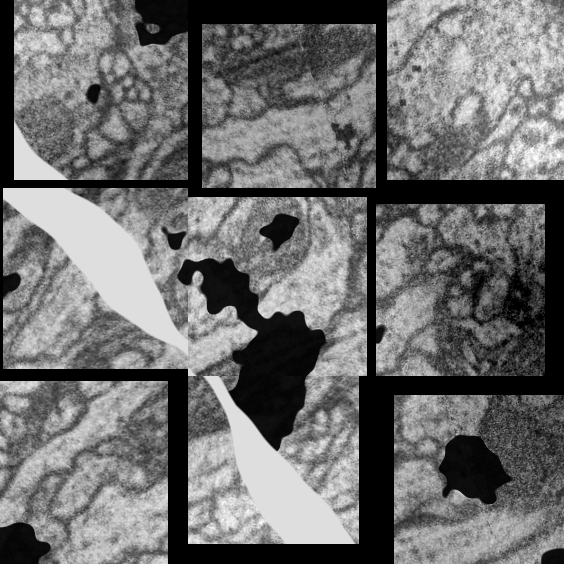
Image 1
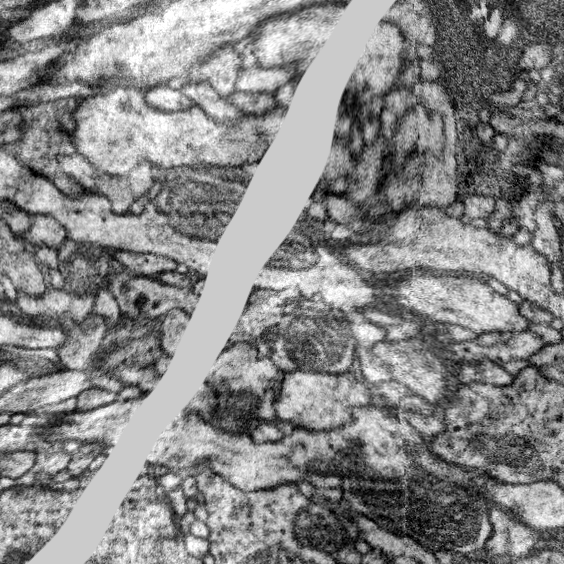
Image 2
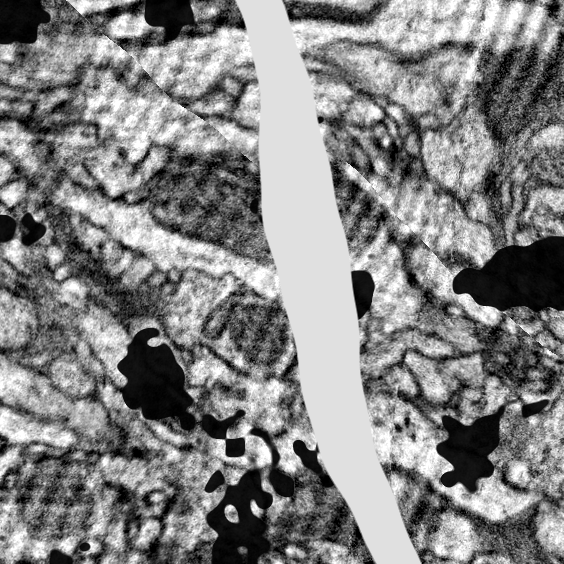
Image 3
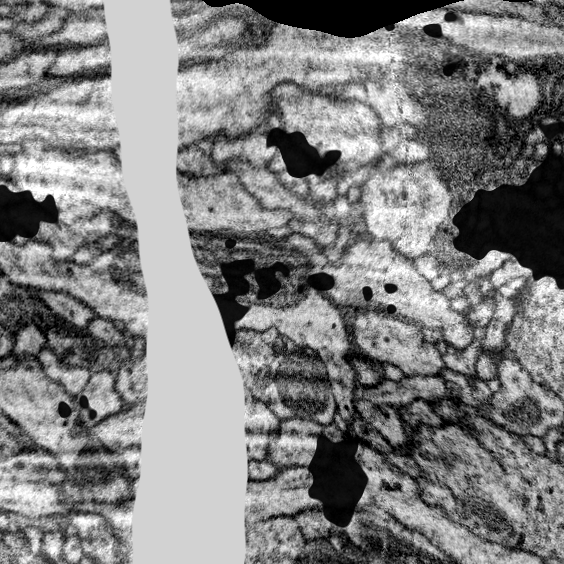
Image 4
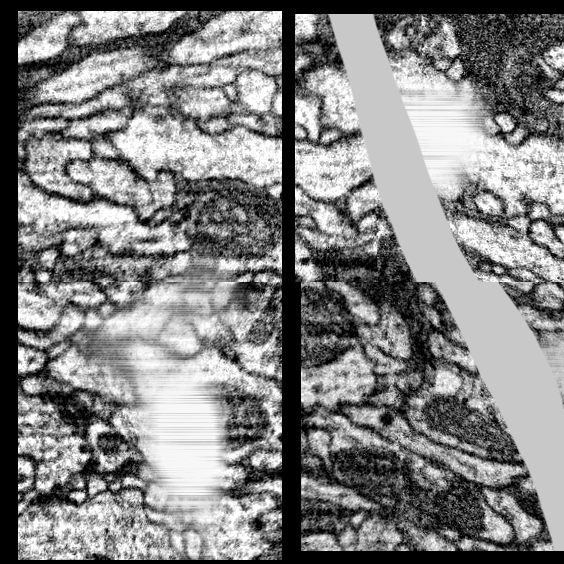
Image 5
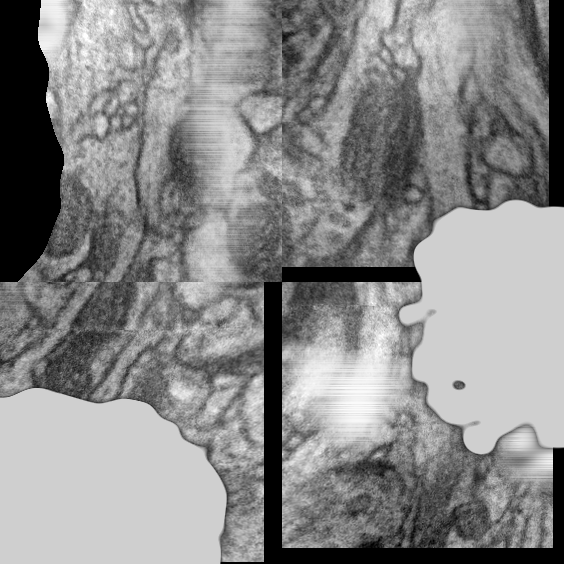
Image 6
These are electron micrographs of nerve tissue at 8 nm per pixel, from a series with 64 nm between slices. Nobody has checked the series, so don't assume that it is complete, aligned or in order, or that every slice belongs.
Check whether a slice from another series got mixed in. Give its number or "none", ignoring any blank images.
none

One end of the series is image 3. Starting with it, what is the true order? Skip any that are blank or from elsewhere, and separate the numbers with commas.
3, 1, 4, 2, 6, 5

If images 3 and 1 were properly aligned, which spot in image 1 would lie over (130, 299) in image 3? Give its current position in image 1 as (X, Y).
(112, 331)

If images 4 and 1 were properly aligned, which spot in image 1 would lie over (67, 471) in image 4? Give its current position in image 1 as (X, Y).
(126, 196)

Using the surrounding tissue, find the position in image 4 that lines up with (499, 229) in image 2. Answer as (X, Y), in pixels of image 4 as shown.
(447, 291)

